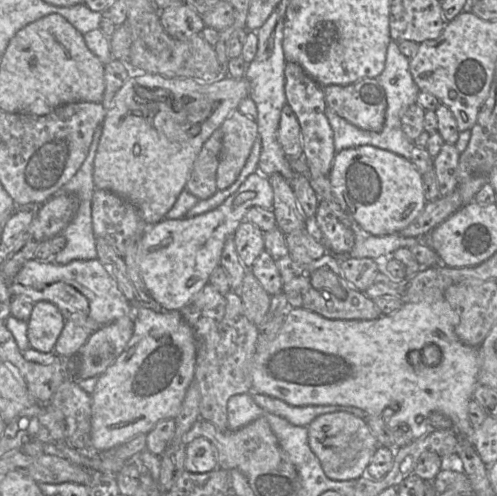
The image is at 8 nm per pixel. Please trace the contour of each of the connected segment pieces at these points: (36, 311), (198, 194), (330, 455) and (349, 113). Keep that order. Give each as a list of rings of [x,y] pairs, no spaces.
[[[48,301],[34,303],[27,325],[30,347],[42,353],[54,350],[65,319],[59,309]]]
[[[215,130],[203,144],[197,155],[185,189],[198,200],[205,200],[214,195],[216,174],[222,149],[222,134]]]
[[[345,411],[317,416],[308,426],[308,442],[326,476],[332,480],[354,480],[366,475],[366,469],[380,446],[362,418]]]
[[[377,78],[362,79],[348,85],[328,85],[324,87],[324,94],[328,108],[354,126],[373,132],[383,129],[387,100]]]

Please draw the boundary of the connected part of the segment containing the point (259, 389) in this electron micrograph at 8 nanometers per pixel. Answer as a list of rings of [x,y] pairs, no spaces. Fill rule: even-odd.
[[[432,288],[425,292],[424,298],[417,303],[404,303],[400,309],[392,314],[381,315],[380,317],[372,320],[336,320],[325,318],[315,312],[303,308],[289,308],[286,311],[286,320],[282,326],[279,334],[275,339],[266,344],[257,344],[256,353],[251,366],[252,376],[252,389],[251,393],[266,394],[293,406],[306,406],[306,405],[342,405],[357,407],[367,415],[374,415],[381,418],[384,423],[392,430],[400,427],[401,425],[408,425],[412,431],[414,440],[419,439],[429,432],[433,431],[430,425],[429,416],[432,412],[440,412],[449,417],[454,426],[453,429],[457,435],[462,436],[464,439],[473,444],[473,432],[469,419],[468,419],[468,404],[473,399],[473,392],[478,385],[478,347],[473,347],[464,344],[456,335],[455,327],[458,324],[458,316],[444,297],[444,291],[438,288]],[[435,344],[441,350],[441,360],[435,366],[425,365],[420,362],[413,365],[410,362],[410,354],[413,351],[421,351],[425,346]]]

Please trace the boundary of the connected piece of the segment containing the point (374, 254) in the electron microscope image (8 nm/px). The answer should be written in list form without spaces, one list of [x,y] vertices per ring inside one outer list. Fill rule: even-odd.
[[[355,221],[352,223],[355,235],[355,243],[352,250],[346,255],[335,255],[339,262],[349,258],[373,258],[382,265],[383,260],[388,259],[399,248],[411,248],[421,238],[404,237],[399,233],[374,236],[363,230]]]

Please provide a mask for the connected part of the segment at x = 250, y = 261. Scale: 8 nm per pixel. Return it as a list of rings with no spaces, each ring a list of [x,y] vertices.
[[[243,221],[234,232],[233,239],[240,261],[247,269],[251,269],[265,250],[264,232],[254,224]]]

